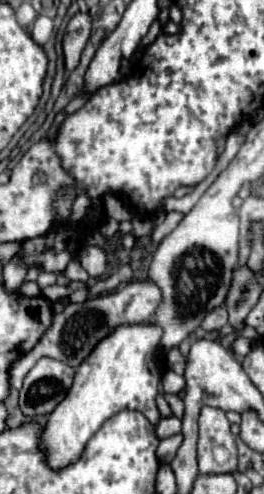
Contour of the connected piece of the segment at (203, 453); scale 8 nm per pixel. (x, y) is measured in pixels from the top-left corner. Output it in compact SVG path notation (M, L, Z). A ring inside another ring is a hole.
M205 406L199 416L199 444L197 444L197 460L199 474L221 474L235 472L237 468L237 446L235 436L231 434L229 420L223 410ZM217 448L227 452L225 460L217 460Z

